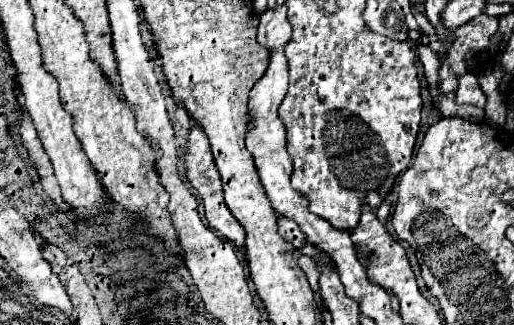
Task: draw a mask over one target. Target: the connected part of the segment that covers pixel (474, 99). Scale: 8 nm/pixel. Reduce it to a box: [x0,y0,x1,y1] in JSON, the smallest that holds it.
[457,74,485,106]

